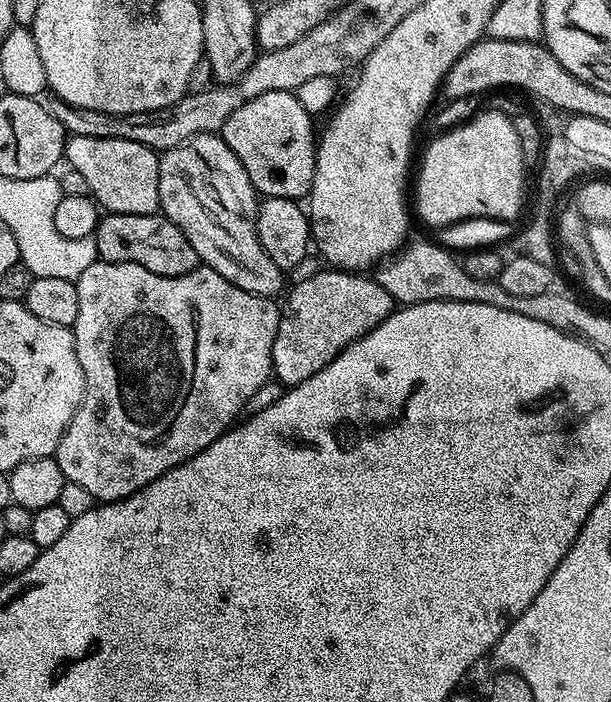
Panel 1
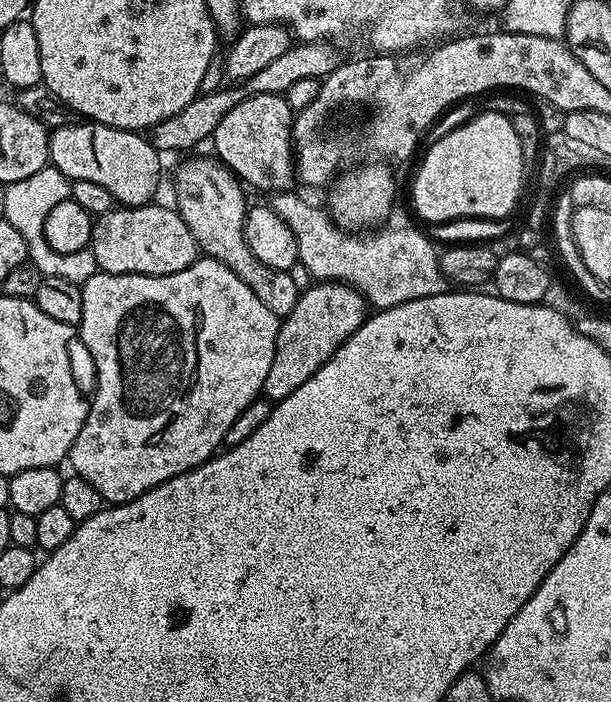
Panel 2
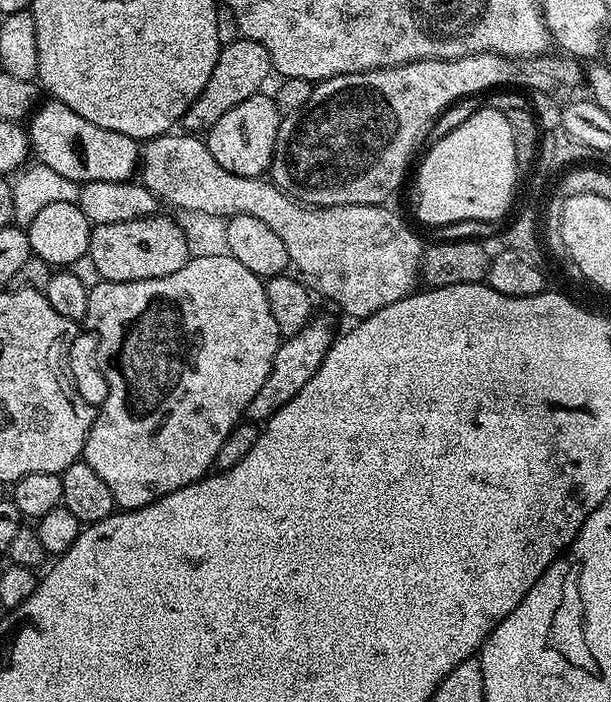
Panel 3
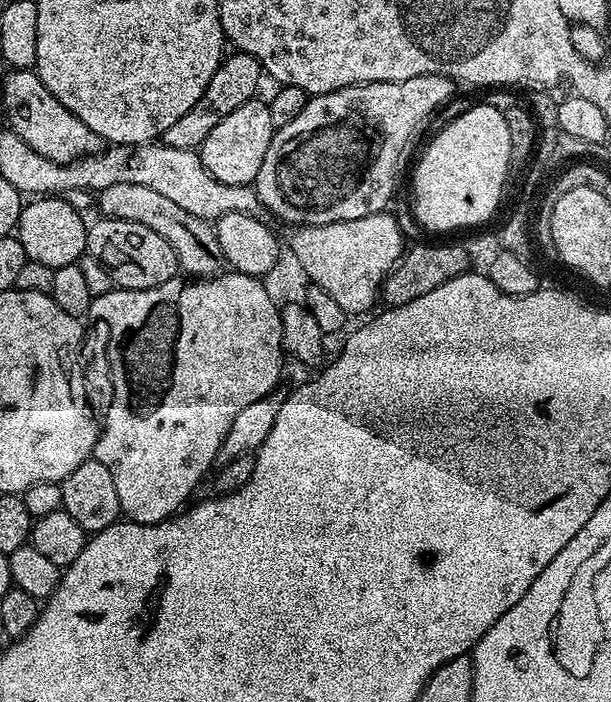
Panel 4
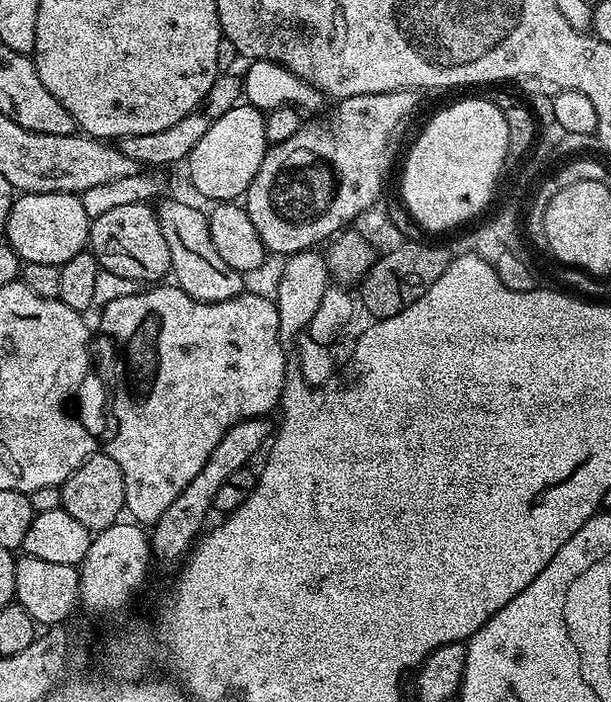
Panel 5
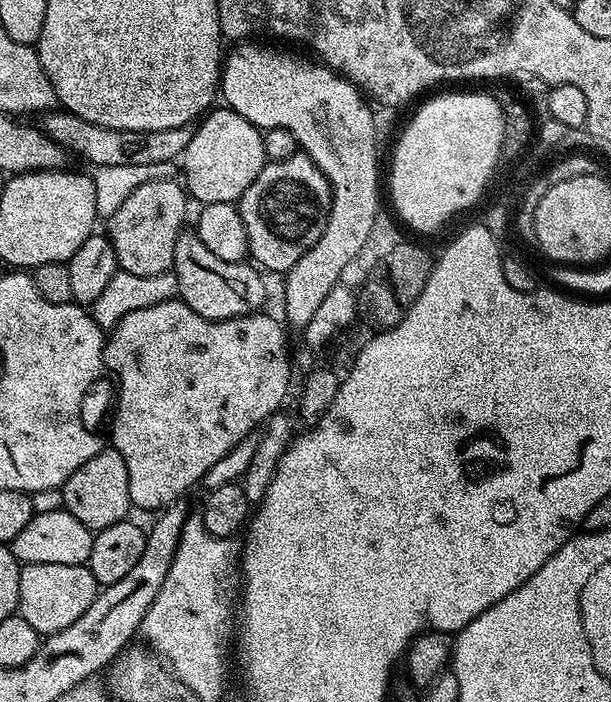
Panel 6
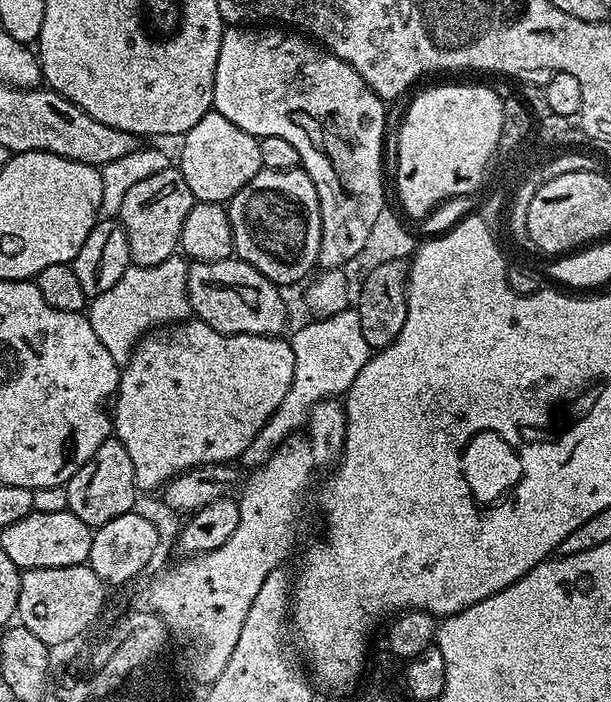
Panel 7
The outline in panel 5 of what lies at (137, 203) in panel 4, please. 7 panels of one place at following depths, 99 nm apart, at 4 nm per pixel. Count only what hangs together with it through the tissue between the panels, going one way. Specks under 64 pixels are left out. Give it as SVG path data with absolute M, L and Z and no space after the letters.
M161 199L155 209L158 222L162 226L162 235L166 237L166 246L170 246L174 261L171 275L176 276L175 283L186 294L190 294L190 298L207 304L226 302L241 295L246 288L245 277L226 266L226 261L218 254L218 250L214 250L214 238L210 238L207 215L184 200L166 199Z

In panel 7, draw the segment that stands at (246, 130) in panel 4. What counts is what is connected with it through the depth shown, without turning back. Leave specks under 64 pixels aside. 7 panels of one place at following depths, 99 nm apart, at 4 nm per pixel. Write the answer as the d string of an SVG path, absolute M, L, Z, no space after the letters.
M215 110L205 114L195 126L185 132L182 143L184 145L180 148L178 167L182 178L186 178L186 186L190 186L197 201L224 204L262 170L262 154L258 154L259 139L234 126L230 118Z

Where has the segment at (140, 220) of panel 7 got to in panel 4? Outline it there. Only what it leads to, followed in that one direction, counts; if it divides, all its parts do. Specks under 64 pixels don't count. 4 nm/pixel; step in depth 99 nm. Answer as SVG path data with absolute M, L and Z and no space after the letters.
M100 218L97 221L96 225L88 228L86 252L112 275L115 287L146 290L177 275L176 251L170 242L166 242L166 238L162 238L162 234L154 234L154 230L150 230L150 226L142 226L142 222L130 222L122 218Z

